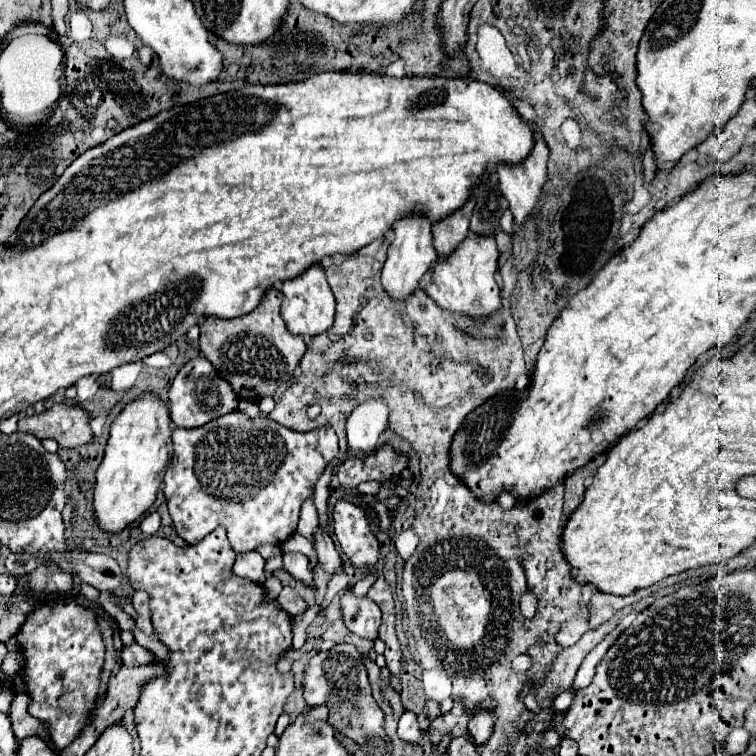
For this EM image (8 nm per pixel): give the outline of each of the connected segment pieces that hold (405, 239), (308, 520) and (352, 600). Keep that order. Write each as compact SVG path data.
M421 216L401 218L395 222L393 234L395 234L395 238L387 252L387 262L385 262L383 274L381 274L381 284L393 300L401 302L401 300L407 300L415 288L419 288L419 280L437 260L437 252L431 242L431 224L427 218L421 218Z
M307 500L307 502L303 502L303 508L301 508L301 518L299 518L297 532L313 542L313 538L317 534L317 528L319 528L319 516L317 516L315 504L311 500Z
M349 592L341 598L341 608L343 608L345 626L353 634L369 638L369 640L375 640L379 636L381 610L367 596L365 598L355 598L353 592Z

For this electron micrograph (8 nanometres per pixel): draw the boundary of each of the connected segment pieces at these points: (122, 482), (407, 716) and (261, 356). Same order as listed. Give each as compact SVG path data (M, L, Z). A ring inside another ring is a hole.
M143 392L137 400L129 402L113 420L105 456L97 468L93 498L101 530L119 532L153 506L173 454L171 430L167 404L151 392Z
M405 712L405 714L401 716L397 734L399 734L401 740L411 742L411 744L415 744L415 742L421 738L423 730L421 730L419 724L417 724L417 714L415 714L415 712Z
M273 288L251 314L245 314L243 318L235 318L231 322L221 318L207 318L201 324L201 356L215 366L219 376L231 384L233 392L241 400L259 400L273 396L281 384L293 380L293 372L307 350L303 338L293 336L285 328L285 322L279 314L281 302L281 290Z

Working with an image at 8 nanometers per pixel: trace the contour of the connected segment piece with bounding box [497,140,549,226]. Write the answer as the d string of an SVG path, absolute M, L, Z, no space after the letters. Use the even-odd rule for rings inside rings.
M537 140L529 158L517 166L499 166L499 188L509 200L509 210L513 212L515 224L523 226L529 214L535 210L543 186L547 182L547 160L549 148L543 140Z

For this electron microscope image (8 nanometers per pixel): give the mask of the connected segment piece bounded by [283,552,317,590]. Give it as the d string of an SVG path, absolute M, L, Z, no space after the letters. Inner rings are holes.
M287 552L287 554L283 554L283 568L295 580L299 580L305 586L317 590L315 584L313 584L313 568L311 568L311 562L309 562L309 558L305 554L299 554L299 552Z

